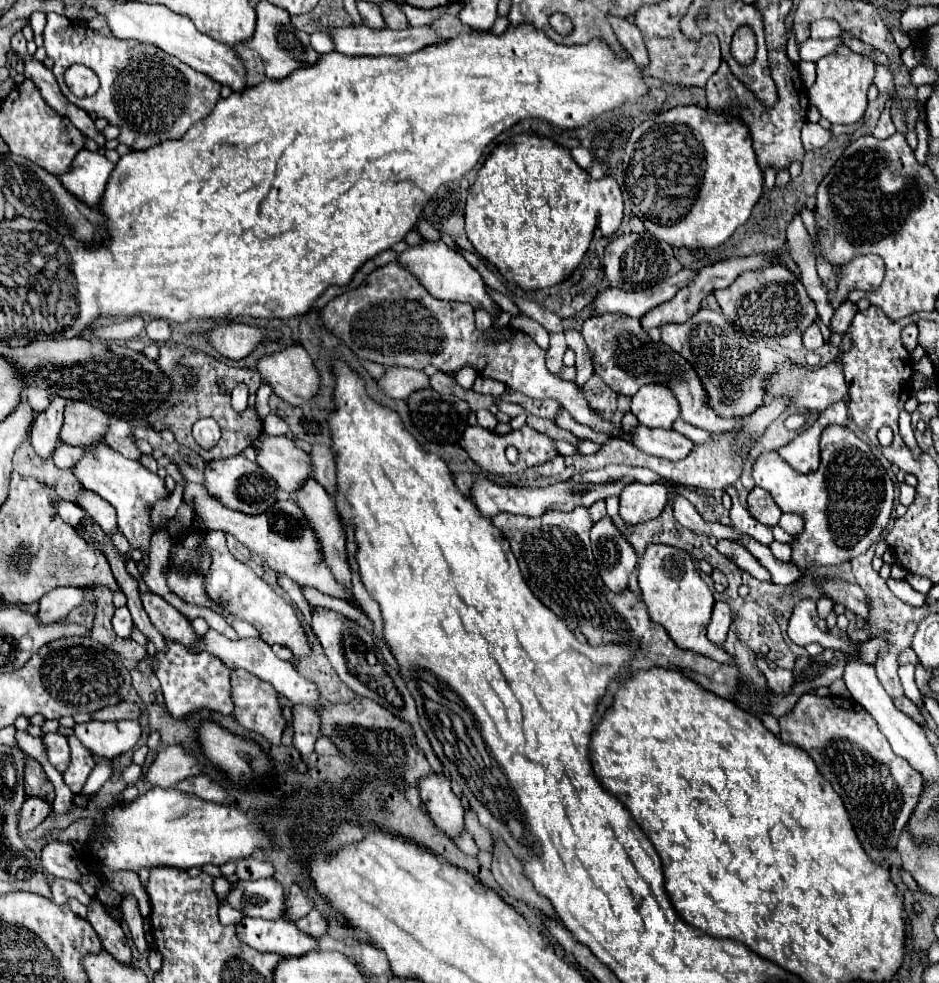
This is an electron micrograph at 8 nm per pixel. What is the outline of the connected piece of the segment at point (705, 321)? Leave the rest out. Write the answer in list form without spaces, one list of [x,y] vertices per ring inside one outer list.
[[[701,308],[699,314],[689,318],[685,324],[665,324],[661,328],[661,340],[691,362],[697,376],[701,376],[699,380],[709,396],[709,406],[721,418],[751,416],[759,406],[763,406],[765,380],[779,364],[795,364],[791,358],[765,344],[749,342],[723,314],[705,308]]]

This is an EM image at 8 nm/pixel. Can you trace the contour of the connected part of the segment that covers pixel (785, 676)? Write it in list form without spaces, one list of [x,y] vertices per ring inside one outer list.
[[[769,668],[765,672],[765,678],[769,682],[769,688],[777,694],[787,694],[789,686],[793,686],[793,672],[785,668]]]

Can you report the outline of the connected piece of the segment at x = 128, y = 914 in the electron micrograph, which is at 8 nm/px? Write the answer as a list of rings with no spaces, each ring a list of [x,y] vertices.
[[[131,894],[123,896],[123,900],[121,900],[121,912],[123,912],[123,920],[127,922],[129,932],[133,936],[135,946],[139,948],[139,952],[149,952],[149,944],[147,944],[145,930],[143,930],[143,918],[139,914],[139,906],[137,906],[135,896],[131,896]]]

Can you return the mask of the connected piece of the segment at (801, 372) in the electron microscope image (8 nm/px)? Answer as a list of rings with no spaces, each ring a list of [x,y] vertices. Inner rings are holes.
[[[837,360],[819,370],[807,370],[803,366],[783,366],[777,374],[773,374],[773,378],[767,380],[767,398],[775,396],[791,396],[793,406],[801,410],[825,410],[835,402],[849,402],[849,392],[845,380],[841,378],[841,362]]]

